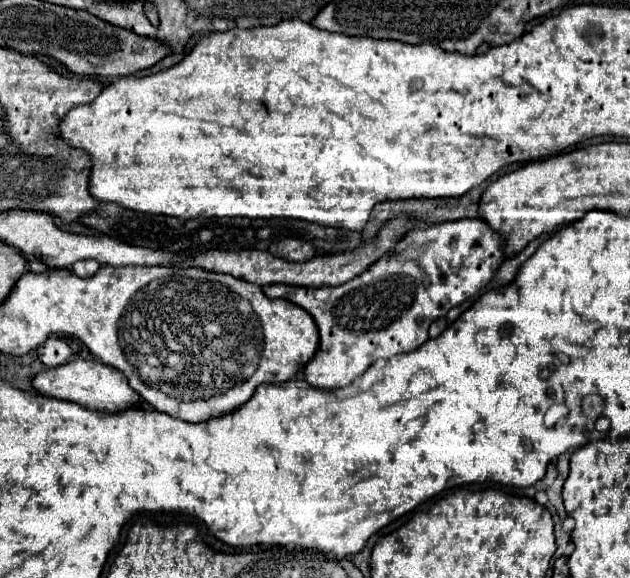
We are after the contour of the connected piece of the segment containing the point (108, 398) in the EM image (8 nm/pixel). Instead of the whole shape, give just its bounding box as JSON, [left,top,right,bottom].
[33,358,141,412]

